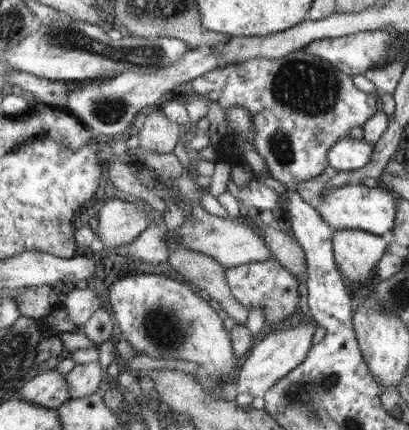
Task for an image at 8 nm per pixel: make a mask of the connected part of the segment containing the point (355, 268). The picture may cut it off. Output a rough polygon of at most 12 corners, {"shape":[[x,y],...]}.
{"shape":[[337,229],[339,271],[357,288],[374,279],[385,237]]}

